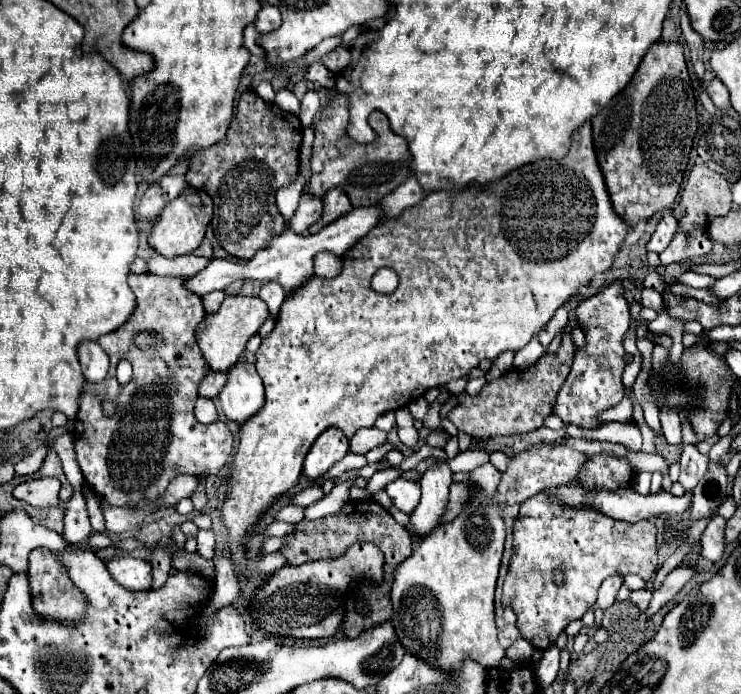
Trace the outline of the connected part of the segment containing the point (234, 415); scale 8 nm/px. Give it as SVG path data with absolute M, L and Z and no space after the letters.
M239 360L227 370L227 384L219 392L219 402L225 416L237 424L257 414L265 404L265 388L255 370L255 364Z

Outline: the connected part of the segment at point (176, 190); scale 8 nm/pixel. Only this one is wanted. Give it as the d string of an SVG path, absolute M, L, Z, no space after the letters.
M165 176L161 182L161 188L163 188L163 196L165 200L175 200L189 184L187 184L187 178L185 176Z

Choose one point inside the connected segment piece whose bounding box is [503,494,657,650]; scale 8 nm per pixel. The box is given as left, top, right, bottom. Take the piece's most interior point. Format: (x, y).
(587, 546)

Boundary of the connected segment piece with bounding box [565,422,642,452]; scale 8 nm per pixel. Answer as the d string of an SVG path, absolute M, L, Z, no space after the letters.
M609 422L601 428L591 430L569 425L565 428L565 432L573 438L618 443L624 445L629 451L638 452L642 447L642 436L639 427L633 424Z

